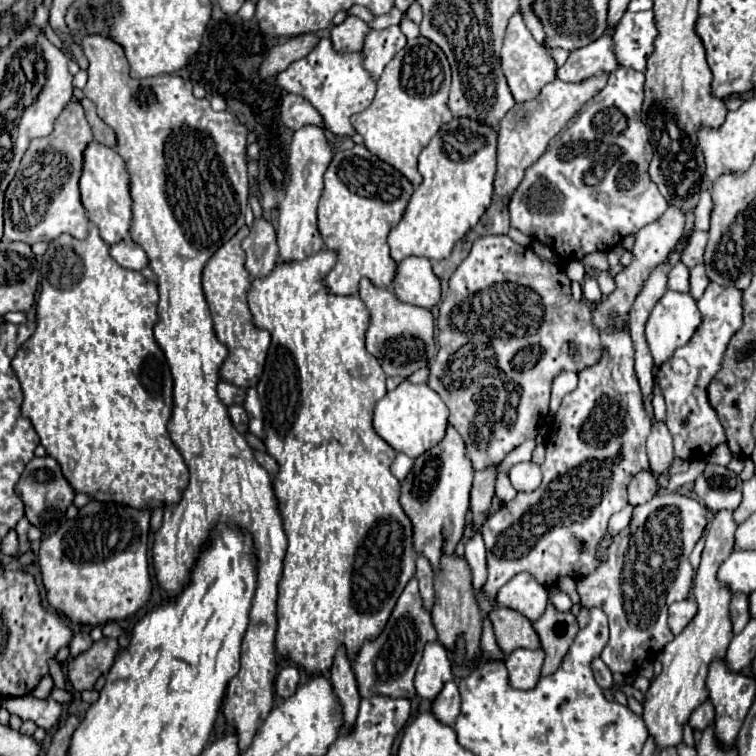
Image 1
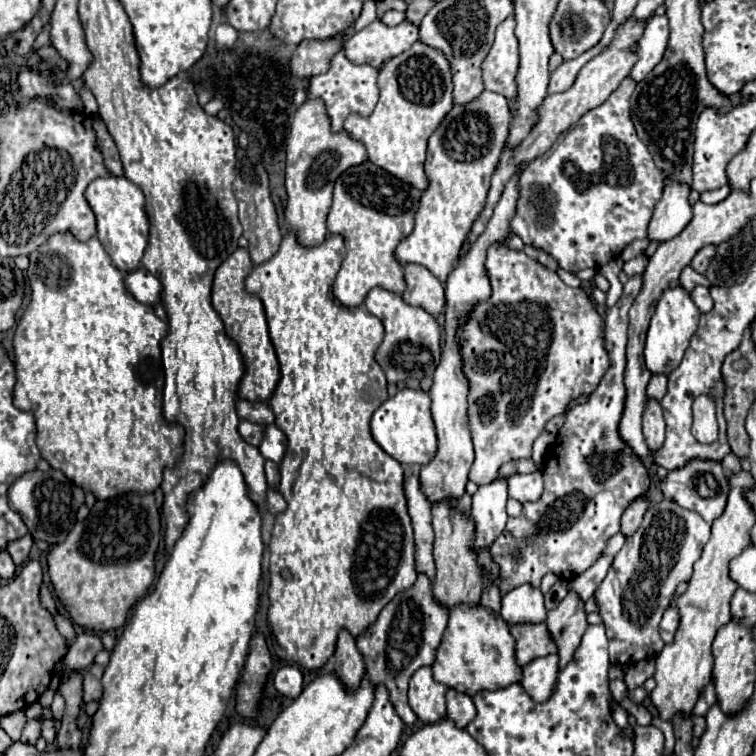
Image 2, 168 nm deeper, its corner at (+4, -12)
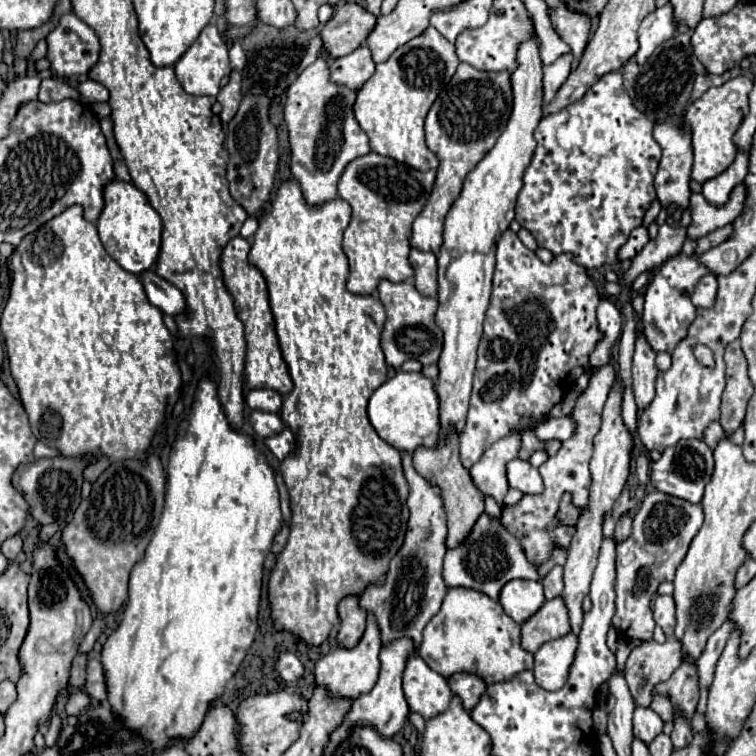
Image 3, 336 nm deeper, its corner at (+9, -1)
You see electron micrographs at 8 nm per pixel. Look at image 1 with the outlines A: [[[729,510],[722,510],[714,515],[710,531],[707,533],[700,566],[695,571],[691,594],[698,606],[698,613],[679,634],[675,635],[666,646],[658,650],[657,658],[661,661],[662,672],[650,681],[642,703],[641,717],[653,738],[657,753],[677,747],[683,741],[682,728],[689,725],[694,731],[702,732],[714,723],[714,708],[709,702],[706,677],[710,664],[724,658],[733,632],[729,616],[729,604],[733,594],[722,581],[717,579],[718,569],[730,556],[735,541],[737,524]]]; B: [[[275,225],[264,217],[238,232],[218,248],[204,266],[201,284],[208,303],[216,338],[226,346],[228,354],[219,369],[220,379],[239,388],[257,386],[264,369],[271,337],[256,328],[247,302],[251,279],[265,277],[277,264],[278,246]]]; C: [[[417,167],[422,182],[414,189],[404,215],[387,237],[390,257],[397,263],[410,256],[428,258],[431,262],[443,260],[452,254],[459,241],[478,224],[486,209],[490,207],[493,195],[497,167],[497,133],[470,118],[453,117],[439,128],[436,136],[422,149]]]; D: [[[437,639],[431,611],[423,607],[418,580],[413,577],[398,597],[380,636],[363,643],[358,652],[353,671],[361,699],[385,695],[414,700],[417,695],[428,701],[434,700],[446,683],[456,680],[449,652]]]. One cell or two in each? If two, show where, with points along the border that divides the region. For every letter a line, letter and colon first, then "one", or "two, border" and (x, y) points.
A: two, border (708, 700), (705, 699), (691, 712), (686, 722), (687, 724)
B: two, border (251, 228), (240, 243), (245, 254), (244, 267), (251, 278)
C: one
D: two, border (436, 641), (429, 641), (422, 650), (422, 655), (413, 678), (413, 686), (417, 694)

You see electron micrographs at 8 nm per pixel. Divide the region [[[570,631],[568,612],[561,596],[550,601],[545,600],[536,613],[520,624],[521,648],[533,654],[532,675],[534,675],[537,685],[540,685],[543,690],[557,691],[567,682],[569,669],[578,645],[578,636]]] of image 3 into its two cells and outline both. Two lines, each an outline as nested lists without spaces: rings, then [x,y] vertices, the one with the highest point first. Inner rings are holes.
[[[562,597],[545,600],[536,613],[521,622],[521,648],[535,654],[547,641],[564,637],[570,631],[569,616]]]
[[[571,632],[541,645],[533,654],[532,675],[537,685],[546,691],[561,689],[567,682],[577,645],[578,636]]]

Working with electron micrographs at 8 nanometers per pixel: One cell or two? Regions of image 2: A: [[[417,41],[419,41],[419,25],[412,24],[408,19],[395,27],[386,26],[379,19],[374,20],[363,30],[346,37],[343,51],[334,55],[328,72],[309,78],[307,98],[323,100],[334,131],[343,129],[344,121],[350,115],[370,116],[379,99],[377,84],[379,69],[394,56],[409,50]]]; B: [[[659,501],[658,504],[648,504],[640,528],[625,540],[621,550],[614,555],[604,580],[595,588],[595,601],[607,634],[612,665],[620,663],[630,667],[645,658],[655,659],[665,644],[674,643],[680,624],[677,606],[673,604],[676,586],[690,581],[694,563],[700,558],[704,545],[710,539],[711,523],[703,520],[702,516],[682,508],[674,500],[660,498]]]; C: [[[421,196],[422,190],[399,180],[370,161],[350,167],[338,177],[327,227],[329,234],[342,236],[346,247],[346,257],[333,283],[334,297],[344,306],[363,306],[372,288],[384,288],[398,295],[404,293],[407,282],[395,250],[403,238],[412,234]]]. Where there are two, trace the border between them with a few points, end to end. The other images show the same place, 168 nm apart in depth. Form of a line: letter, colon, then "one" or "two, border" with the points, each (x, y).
A: two, border (343, 50), (343, 53), (349, 59), (357, 63), (367, 63), (378, 69)
B: two, border (672, 602), (664, 610), (658, 624), (658, 633), (665, 643)
C: one

